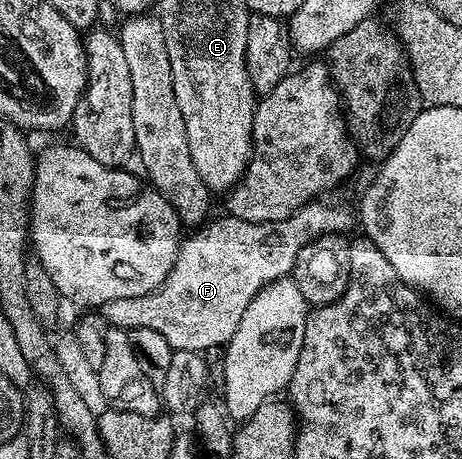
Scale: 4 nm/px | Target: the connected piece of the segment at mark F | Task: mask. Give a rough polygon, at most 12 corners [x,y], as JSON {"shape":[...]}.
{"shape":[[344,206],[286,221],[211,220],[160,288],[100,306],[173,349],[227,346],[250,301],[293,274]]}

